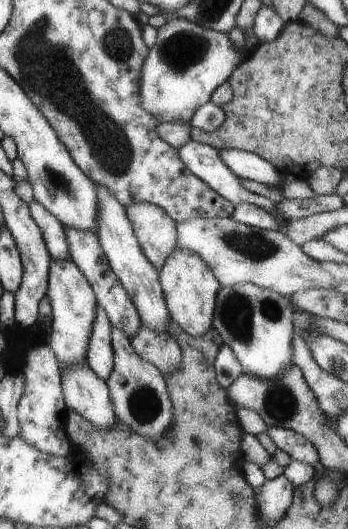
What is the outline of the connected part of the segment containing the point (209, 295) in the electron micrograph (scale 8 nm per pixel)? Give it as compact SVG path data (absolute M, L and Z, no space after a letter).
M174 248L160 268L158 277L170 320L192 337L200 336L211 328L216 292L220 286L196 254Z

